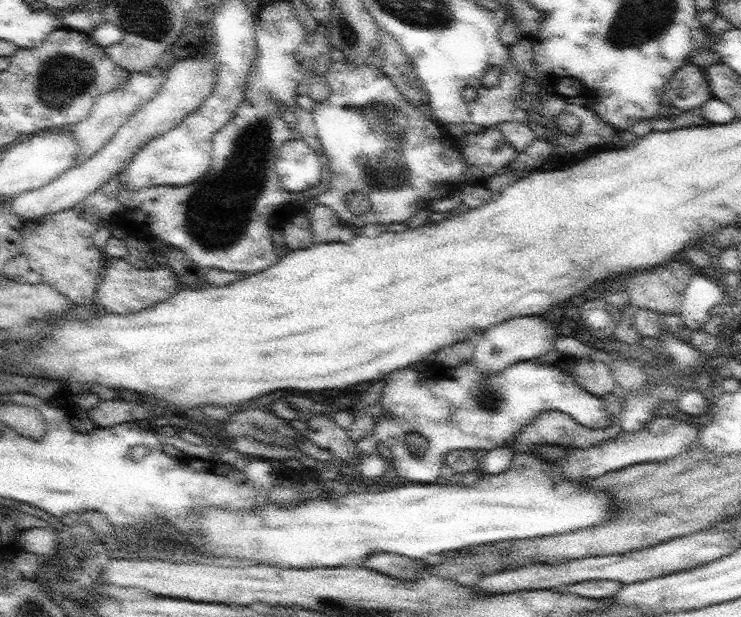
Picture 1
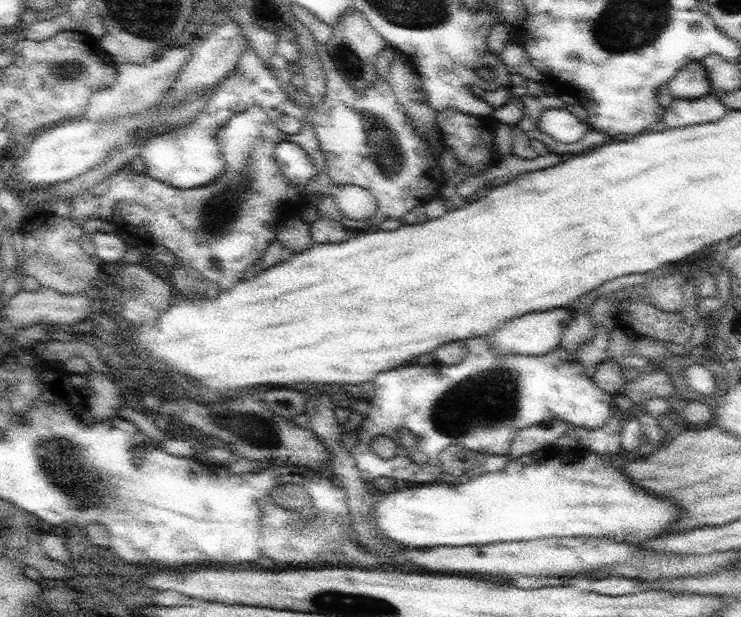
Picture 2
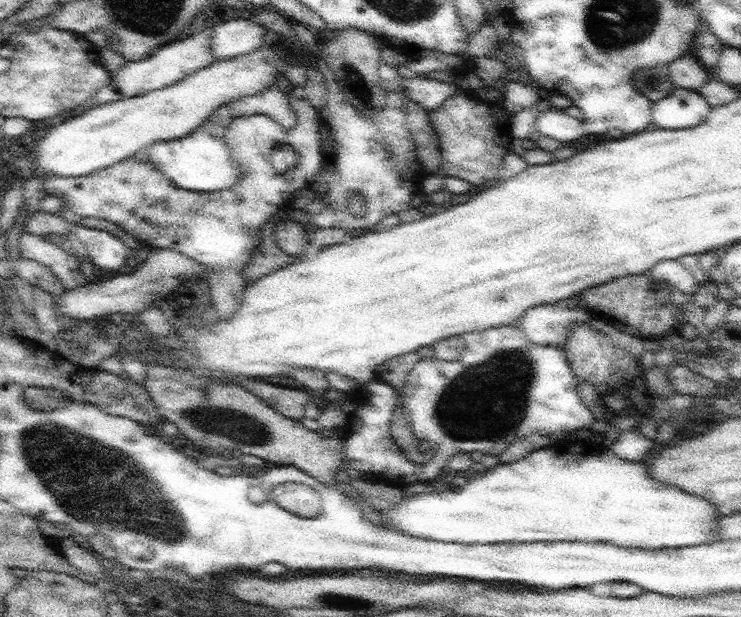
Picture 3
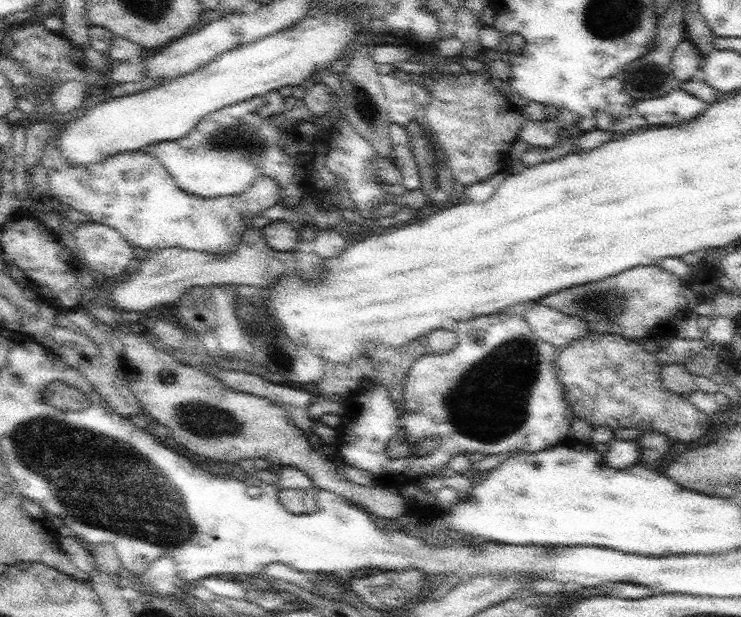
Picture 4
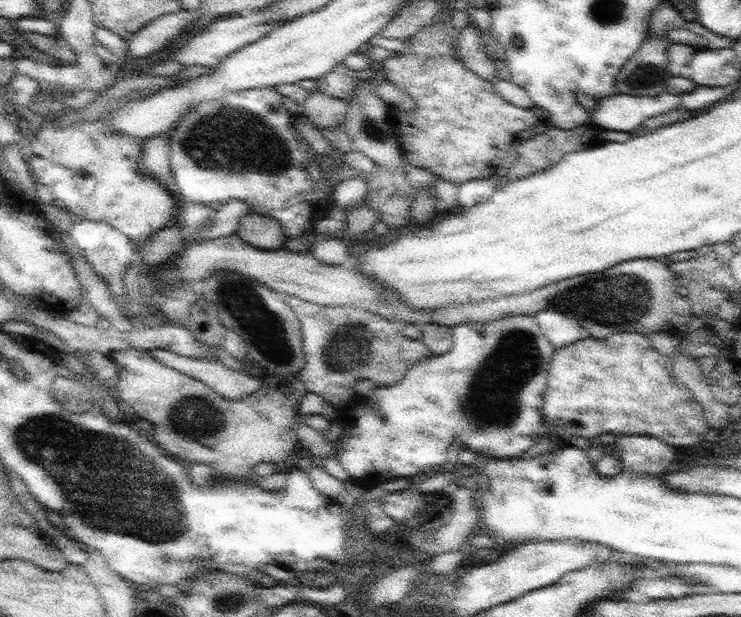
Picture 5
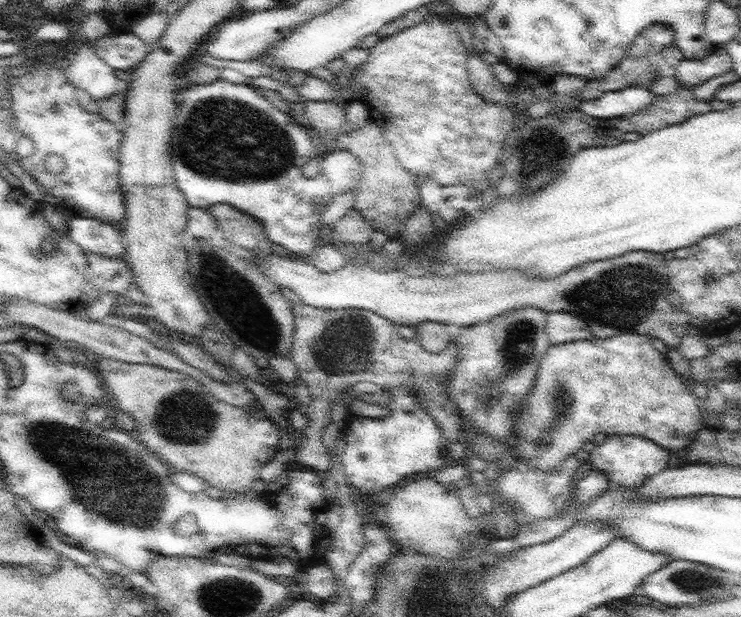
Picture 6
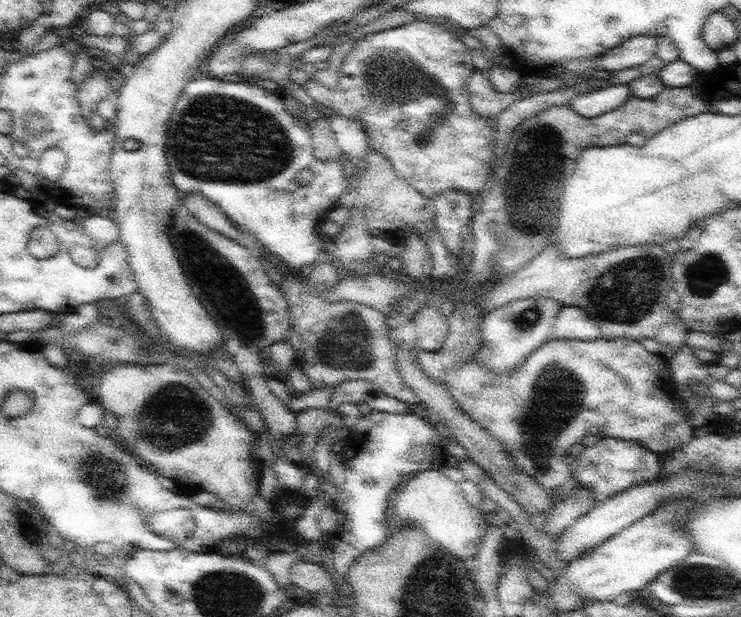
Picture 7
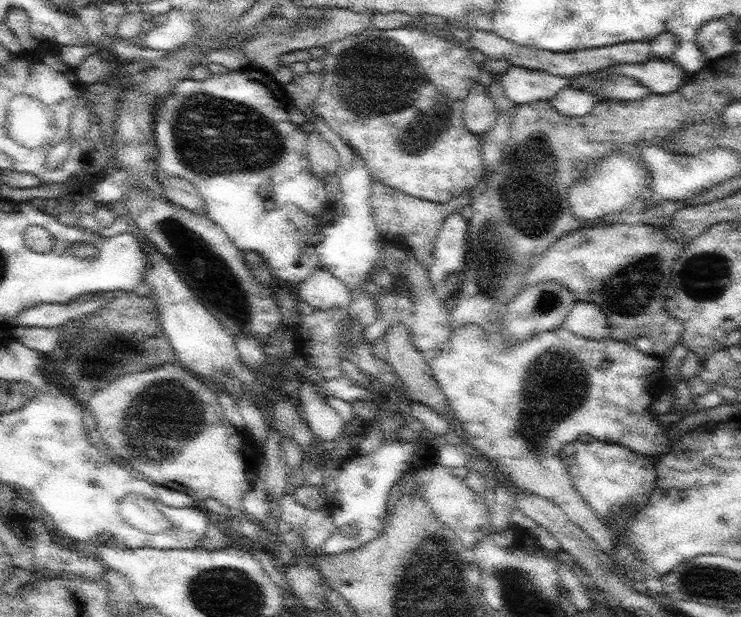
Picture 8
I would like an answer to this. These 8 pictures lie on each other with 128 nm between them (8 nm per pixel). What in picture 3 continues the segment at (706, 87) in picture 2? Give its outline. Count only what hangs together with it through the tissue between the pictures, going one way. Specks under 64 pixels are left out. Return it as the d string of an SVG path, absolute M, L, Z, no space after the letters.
M693 51L682 54L682 58L670 64L668 68L675 87L689 88L698 92L710 77L710 73L700 63Z

